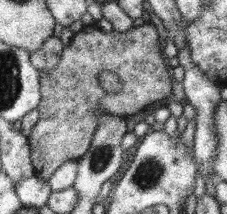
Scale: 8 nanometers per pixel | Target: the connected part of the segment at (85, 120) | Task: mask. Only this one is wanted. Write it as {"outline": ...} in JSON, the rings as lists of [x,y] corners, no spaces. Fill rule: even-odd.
{"outline":[[[92,23],[85,25],[78,33],[74,33],[72,43],[66,46],[61,53],[58,65],[52,71],[40,71],[41,99],[37,110],[39,120],[34,124],[28,137],[30,159],[34,166],[36,176],[43,182],[68,160],[77,160],[82,157],[90,147],[94,132],[99,126],[99,115],[96,105],[105,113],[112,113],[118,117],[137,115],[146,106],[156,101],[167,99],[172,91],[172,73],[164,64],[164,54],[160,51],[159,38],[161,31],[154,24],[132,26],[128,31],[112,30],[104,32]],[[99,73],[115,73],[121,81],[119,91],[104,91],[99,86]]]}

